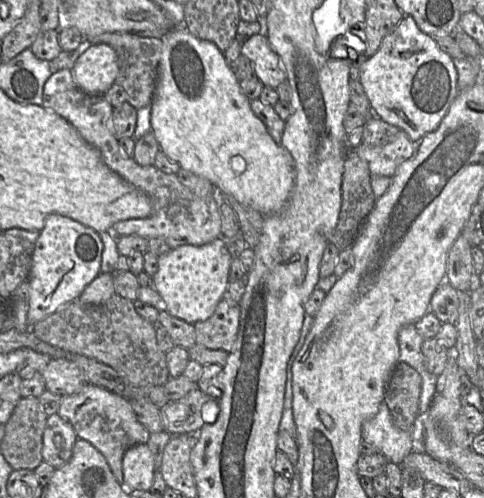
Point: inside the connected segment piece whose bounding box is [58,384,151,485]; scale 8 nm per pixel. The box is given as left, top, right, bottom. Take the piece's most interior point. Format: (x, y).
(106, 420)

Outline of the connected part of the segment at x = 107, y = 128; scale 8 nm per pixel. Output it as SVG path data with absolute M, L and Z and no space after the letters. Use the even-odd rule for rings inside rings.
M61 69L52 73L44 84L42 106L68 121L87 143L99 151L112 171L150 199L153 207L151 215L115 223L111 231L116 236L138 235L147 240L161 238L171 249L207 244L222 236L220 206L215 197L199 197L179 181L177 174L164 173L154 165L140 166L132 157L123 154L112 123L114 107L104 94L92 95L82 91L74 81L72 70Z

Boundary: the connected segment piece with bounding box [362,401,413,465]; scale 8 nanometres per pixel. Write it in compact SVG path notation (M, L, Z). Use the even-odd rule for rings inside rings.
M384 401L377 414L363 423L362 439L373 445L388 463L400 465L413 450L411 430L404 431L394 425Z

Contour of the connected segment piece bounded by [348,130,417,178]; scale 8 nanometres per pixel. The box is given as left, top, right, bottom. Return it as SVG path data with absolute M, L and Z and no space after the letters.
M400 130L392 142L383 146L369 146L360 144L356 148L348 148L357 154L369 165L371 176L393 177L398 167L411 158L417 148L406 132Z

